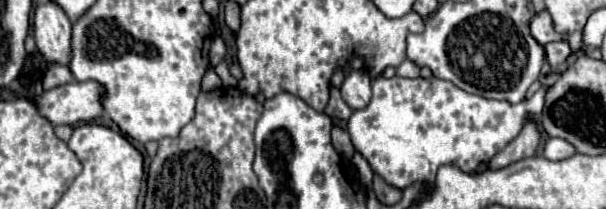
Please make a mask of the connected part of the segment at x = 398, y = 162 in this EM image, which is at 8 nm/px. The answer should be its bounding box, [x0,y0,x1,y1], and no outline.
[348,76,548,188]

